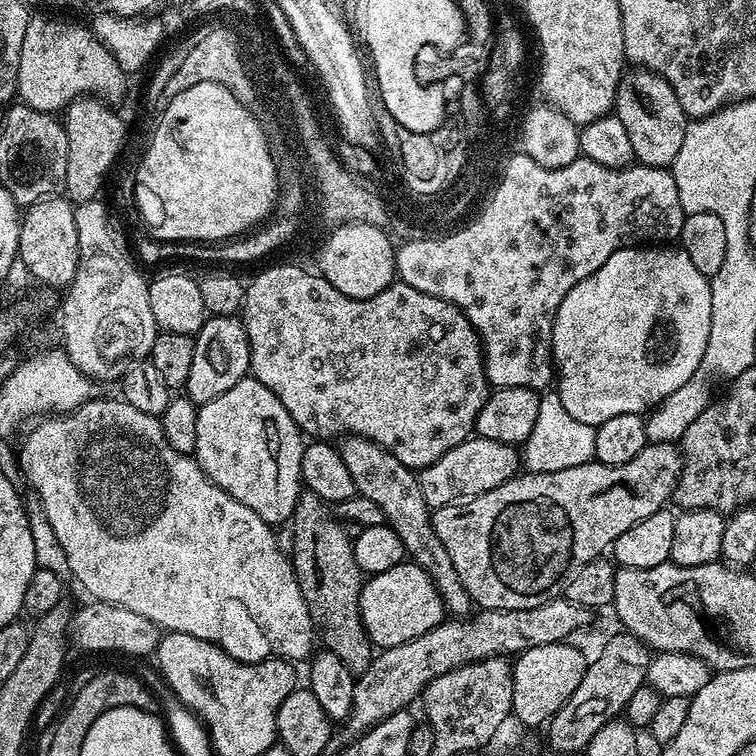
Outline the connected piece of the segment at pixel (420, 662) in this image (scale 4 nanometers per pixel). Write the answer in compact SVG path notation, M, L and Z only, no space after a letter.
M557 598L526 610L489 608L477 611L471 618L445 619L443 624L434 626L426 634L410 642L402 642L402 646L377 651L372 657L372 665L356 676L354 706L350 706L346 721L347 735L352 738L361 736L363 732L378 726L378 722L390 718L390 714L405 711L409 707L408 703L412 699L415 701L432 679L464 664L567 641L571 632L587 626L588 616L589 609L565 598Z

